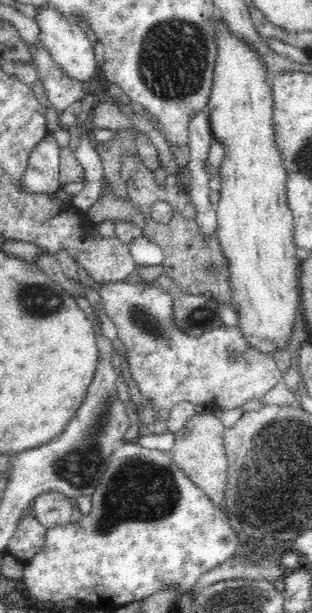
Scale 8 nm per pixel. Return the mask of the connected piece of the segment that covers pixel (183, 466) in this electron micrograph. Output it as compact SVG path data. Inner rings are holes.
M196 413L174 433L173 462L203 491L218 508L223 508L228 481L228 458L224 448L226 427L213 413Z

